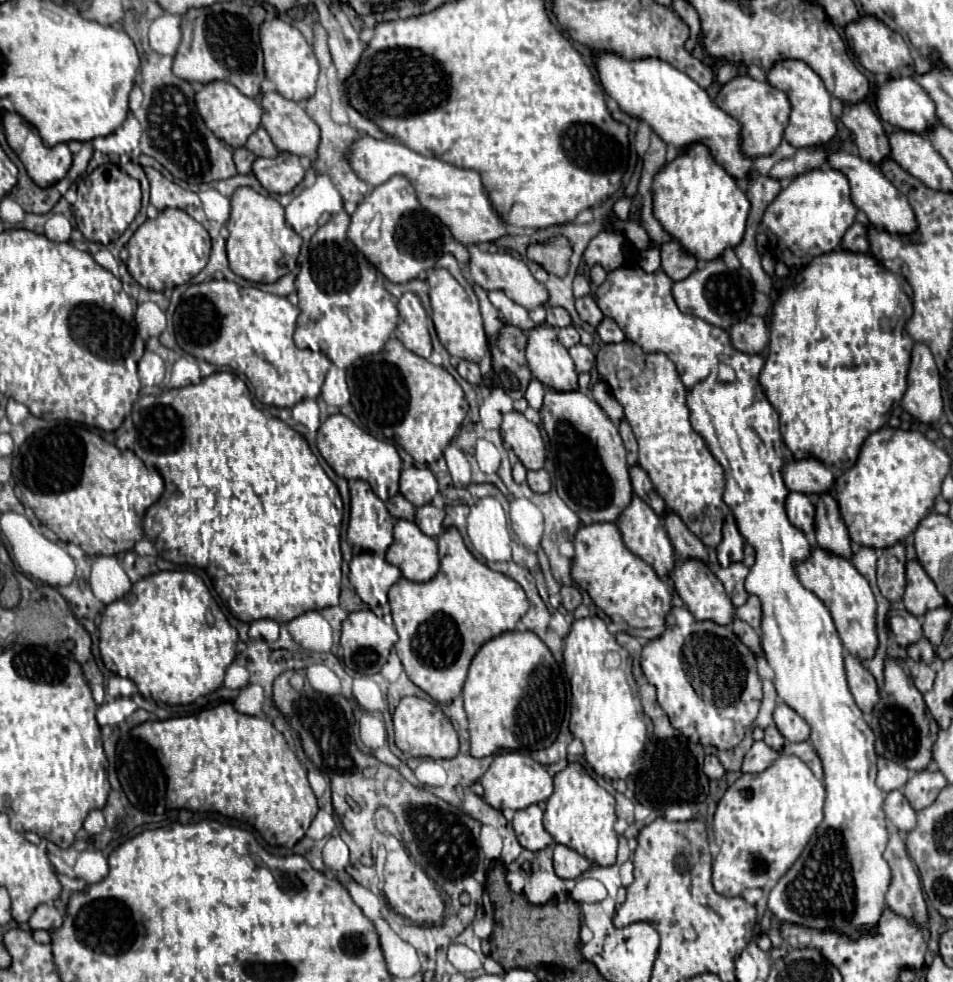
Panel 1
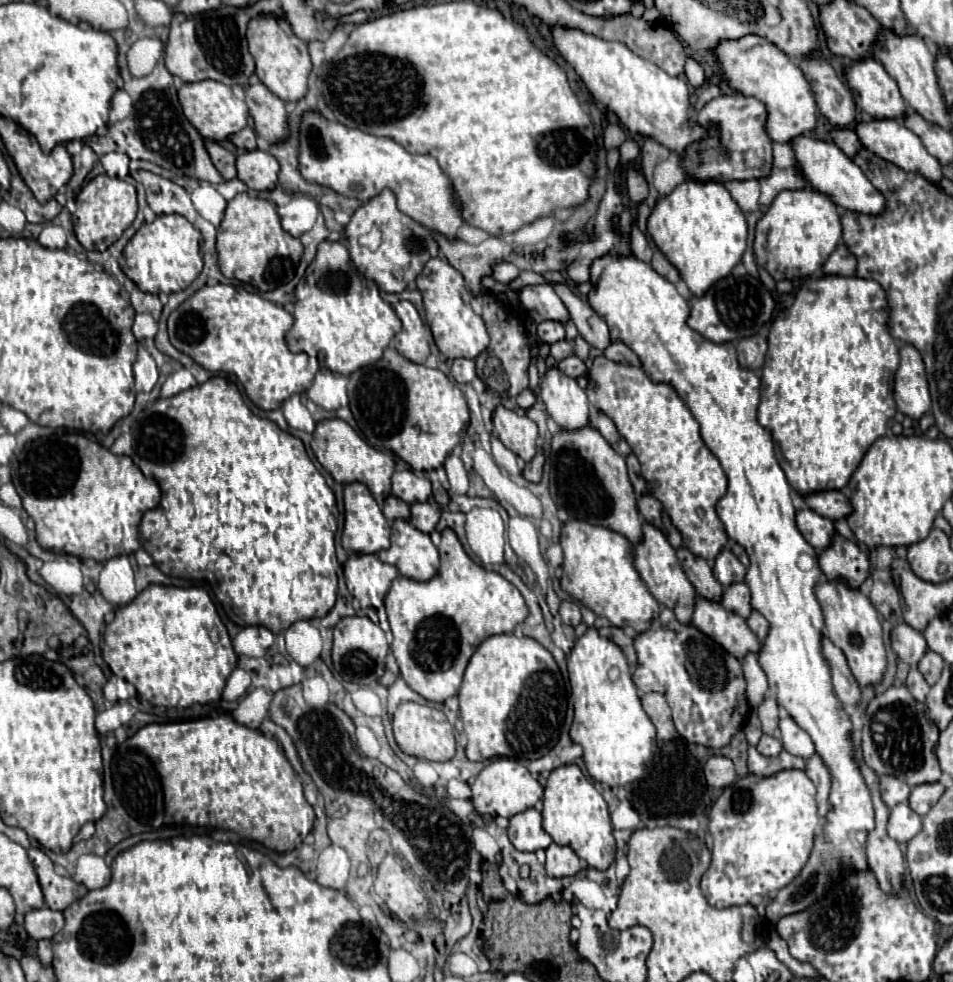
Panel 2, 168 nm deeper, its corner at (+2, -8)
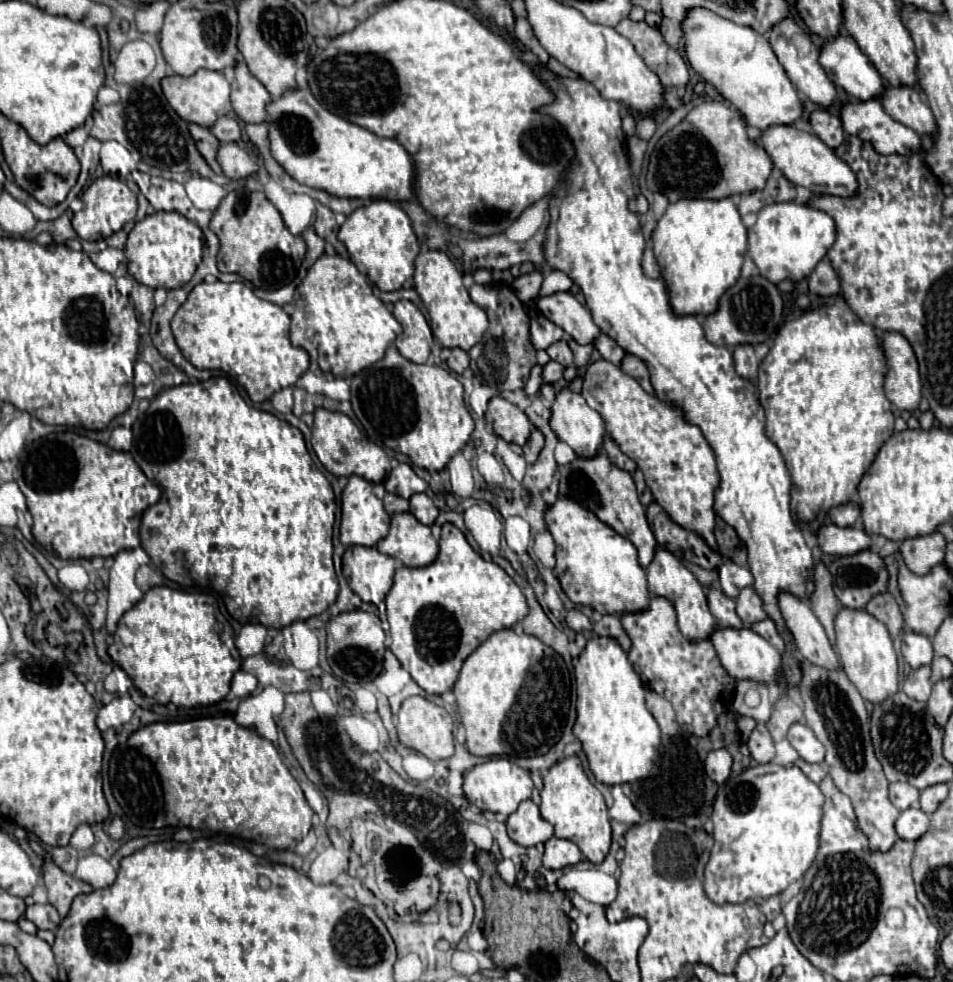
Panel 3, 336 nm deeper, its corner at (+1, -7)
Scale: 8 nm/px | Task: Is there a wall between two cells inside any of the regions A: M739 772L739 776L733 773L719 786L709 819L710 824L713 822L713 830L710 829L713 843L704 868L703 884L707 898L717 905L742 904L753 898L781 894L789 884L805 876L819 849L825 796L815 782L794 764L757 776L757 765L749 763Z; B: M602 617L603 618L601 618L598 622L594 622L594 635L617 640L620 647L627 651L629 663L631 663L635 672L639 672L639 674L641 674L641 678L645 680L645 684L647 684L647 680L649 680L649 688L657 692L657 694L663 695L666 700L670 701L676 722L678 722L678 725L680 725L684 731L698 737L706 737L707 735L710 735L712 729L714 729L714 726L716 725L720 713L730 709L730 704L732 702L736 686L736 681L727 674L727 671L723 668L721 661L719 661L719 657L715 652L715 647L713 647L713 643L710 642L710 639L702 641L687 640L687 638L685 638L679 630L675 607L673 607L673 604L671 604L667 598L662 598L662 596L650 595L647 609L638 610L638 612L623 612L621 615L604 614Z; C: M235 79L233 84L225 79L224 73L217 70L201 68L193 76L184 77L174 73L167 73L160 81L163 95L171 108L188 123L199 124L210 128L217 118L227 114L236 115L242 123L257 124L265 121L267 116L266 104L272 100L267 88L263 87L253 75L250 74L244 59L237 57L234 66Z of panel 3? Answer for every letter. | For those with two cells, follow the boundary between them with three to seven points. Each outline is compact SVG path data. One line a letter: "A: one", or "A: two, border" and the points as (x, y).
A: one
B: two, border (620, 615), (620, 623), (630, 640), (630, 648), (627, 651)
C: two, border (230, 85), (229, 99), (233, 113)

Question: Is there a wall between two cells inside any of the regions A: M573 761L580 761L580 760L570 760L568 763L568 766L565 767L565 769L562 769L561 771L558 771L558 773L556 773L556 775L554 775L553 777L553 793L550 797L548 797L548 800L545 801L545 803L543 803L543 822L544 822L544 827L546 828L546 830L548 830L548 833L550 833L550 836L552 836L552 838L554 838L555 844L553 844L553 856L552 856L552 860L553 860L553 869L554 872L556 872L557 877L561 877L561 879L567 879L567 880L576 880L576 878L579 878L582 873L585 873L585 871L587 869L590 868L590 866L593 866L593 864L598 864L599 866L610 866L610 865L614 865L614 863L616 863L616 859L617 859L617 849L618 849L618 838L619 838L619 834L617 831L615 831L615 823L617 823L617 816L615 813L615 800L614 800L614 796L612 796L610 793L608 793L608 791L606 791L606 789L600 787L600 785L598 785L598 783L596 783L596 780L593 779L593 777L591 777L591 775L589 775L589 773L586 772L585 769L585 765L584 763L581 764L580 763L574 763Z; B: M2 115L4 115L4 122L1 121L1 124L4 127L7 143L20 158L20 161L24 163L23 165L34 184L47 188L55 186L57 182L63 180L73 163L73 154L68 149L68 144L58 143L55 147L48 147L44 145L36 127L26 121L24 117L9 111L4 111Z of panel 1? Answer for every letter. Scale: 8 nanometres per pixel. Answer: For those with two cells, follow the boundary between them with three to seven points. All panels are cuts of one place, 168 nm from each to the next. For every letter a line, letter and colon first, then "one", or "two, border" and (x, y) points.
A: two, border (555, 843), (559, 842), (574, 848), (593, 863)
B: one

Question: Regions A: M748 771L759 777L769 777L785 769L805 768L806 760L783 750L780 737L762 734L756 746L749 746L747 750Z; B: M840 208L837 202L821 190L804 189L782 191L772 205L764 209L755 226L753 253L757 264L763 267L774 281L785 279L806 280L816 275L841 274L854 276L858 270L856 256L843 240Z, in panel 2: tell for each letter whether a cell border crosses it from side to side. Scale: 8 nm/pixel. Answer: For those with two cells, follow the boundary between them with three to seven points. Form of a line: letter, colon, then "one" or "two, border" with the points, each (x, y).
A: two, border (755, 746), (766, 756), (774, 756), (783, 750)
B: two, border (841, 241), (821, 266), (822, 272)

